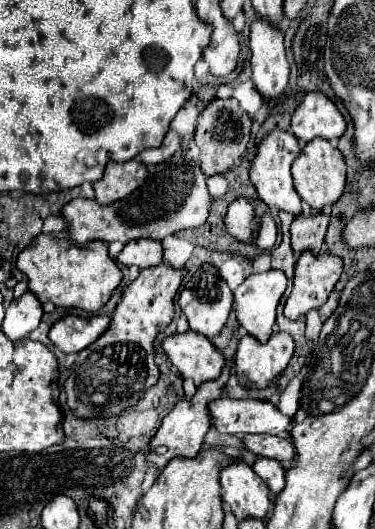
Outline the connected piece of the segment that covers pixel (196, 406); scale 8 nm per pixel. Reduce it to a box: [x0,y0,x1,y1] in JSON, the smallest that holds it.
[147,366,229,472]

